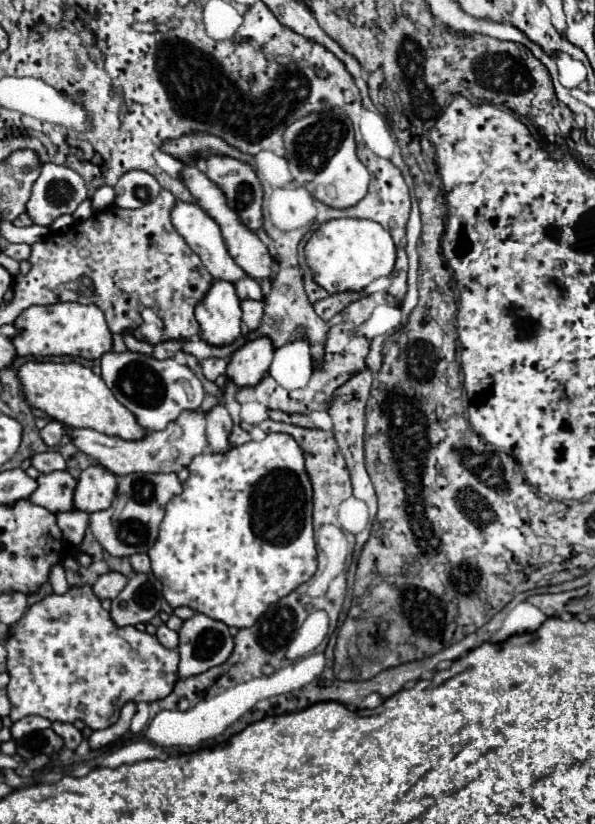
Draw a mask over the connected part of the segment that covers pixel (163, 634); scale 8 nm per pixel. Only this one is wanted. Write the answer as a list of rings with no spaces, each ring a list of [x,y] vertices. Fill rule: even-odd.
[[[162,624],[162,626],[158,628],[156,638],[158,638],[160,644],[166,646],[166,648],[176,648],[176,646],[178,646],[178,634],[176,634],[174,630],[170,630],[166,624]]]

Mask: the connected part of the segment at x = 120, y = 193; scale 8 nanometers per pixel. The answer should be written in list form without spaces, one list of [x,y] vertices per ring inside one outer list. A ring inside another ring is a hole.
[[[132,170],[118,180],[114,190],[116,190],[116,200],[114,200],[116,206],[134,210],[134,208],[142,208],[150,204],[158,196],[160,184],[156,182],[152,174]]]

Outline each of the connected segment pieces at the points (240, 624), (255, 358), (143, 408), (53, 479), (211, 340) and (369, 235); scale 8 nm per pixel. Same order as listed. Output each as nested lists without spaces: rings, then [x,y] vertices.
[[[268,434],[260,442],[246,442],[238,448],[230,448],[222,454],[210,454],[204,452],[192,460],[188,466],[190,478],[184,482],[184,492],[180,496],[174,496],[168,506],[166,506],[166,516],[160,524],[160,534],[156,544],[148,550],[148,556],[152,560],[152,574],[160,580],[162,584],[162,596],[164,600],[172,606],[188,606],[194,612],[202,612],[214,620],[224,622],[226,626],[236,626],[236,628],[248,628],[252,626],[258,616],[274,602],[290,594],[294,588],[300,584],[308,582],[312,574],[316,572],[316,544],[314,544],[314,532],[312,532],[312,486],[310,480],[306,478],[304,470],[304,458],[302,450],[296,444],[296,440],[288,434]]]
[[[270,338],[252,340],[234,352],[226,368],[226,378],[232,380],[238,388],[256,386],[268,374],[272,356],[274,350]]]
[[[124,334],[124,342],[130,352],[122,352],[122,354],[110,352],[102,356],[102,378],[106,386],[110,386],[118,402],[122,402],[146,430],[152,432],[164,430],[170,422],[174,422],[180,416],[182,410],[194,412],[200,408],[206,392],[190,368],[180,366],[174,358],[168,360],[152,358],[150,356],[152,344],[144,340],[136,340],[132,334]]]
[[[50,472],[38,476],[38,488],[30,496],[30,502],[58,514],[74,510],[74,488],[76,480],[66,472]]]
[[[214,282],[206,298],[196,306],[202,340],[212,346],[228,346],[242,336],[242,308],[230,282]]]
[[[328,220],[306,242],[306,262],[312,270],[314,282],[318,282],[328,294],[364,290],[374,278],[388,276],[394,268],[394,260],[396,248],[390,232],[372,220]]]

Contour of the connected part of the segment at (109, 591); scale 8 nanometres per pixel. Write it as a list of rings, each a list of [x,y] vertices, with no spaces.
[[[108,572],[108,574],[102,574],[98,580],[96,580],[96,584],[92,586],[92,592],[100,598],[100,600],[114,600],[120,592],[122,592],[122,588],[126,586],[126,576],[122,576],[122,574],[118,574],[118,572]]]

